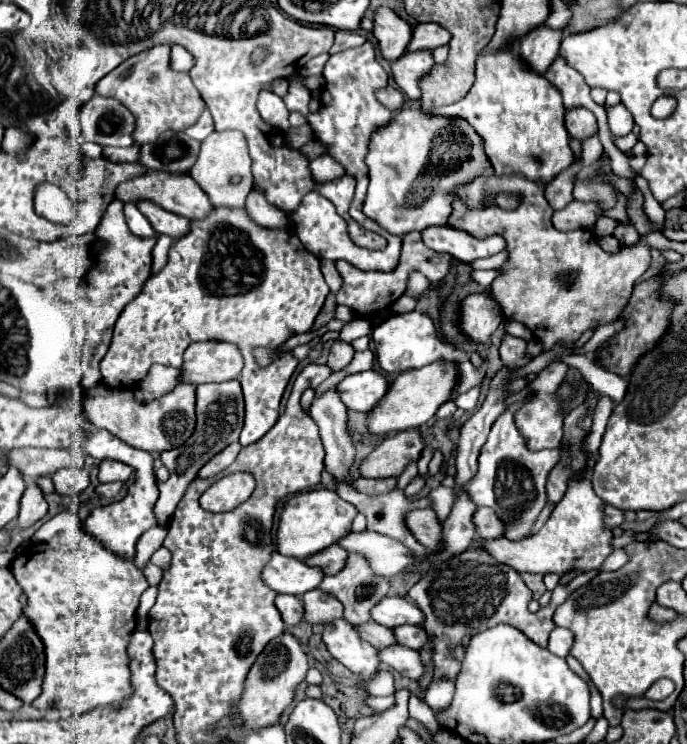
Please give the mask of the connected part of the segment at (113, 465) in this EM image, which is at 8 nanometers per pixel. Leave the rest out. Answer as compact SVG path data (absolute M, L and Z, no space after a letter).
M102 460L98 466L98 480L100 482L126 482L128 476L132 474L132 468L116 462L116 460Z

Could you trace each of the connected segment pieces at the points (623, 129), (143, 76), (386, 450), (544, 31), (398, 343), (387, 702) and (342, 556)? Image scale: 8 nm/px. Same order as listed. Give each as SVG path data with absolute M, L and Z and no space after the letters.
M618 104L613 107L605 107L606 116L608 116L608 126L614 134L628 134L634 126L634 118L632 114L622 106Z
M166 44L154 46L122 62L122 66L114 68L114 72L110 72L106 78L102 78L96 84L96 94L106 98L116 98L130 112L134 112L134 118L136 118L134 144L136 146L154 142L166 130L180 132L190 128L206 108L190 76L182 72L174 72L170 68L170 46Z
M406 430L388 436L380 446L376 446L360 464L360 476L364 478L388 478L400 476L410 460L418 460L424 448L420 432Z
M540 24L538 28L530 30L528 34L524 34L520 38L518 54L532 70L544 74L546 68L558 56L558 50L562 44L562 34L564 34L564 30L554 30L546 24Z
M416 310L408 312L408 314L398 314L398 316L392 316L388 318L386 322L374 326L372 330L372 340L376 344L376 358L378 358L378 364L384 372L388 374L398 374L402 370L414 370L414 368L422 368L430 362L436 362L436 360L444 360L444 362L452 362L456 364L458 368L458 380L456 380L456 386L454 386L454 396L462 394L462 392L468 392L470 388L482 384L482 378L486 374L486 368L488 368L488 360L484 359L481 366L474 366L468 358L468 354L458 348L456 344L448 342L446 338L442 338L438 332L436 332L436 326L434 322L426 316L426 314L420 314Z
M366 696L366 698L364 698L364 704L370 706L374 712L382 712L384 708L392 706L392 702L394 702L392 696L390 696L390 698L372 698L372 696Z
M332 544L332 546L316 552L314 556L306 558L304 562L306 562L308 566L320 568L320 570L328 576L328 574L338 574L338 572L342 570L342 564L346 562L346 558L348 558L346 550L342 550L338 544Z

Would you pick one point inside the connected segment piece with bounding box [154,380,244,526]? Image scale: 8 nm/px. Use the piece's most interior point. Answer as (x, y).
(219, 407)

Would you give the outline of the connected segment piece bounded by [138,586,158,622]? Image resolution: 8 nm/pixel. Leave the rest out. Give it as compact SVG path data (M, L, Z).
M150 586L142 596L140 596L140 606L138 606L138 620L144 622L146 614L150 612L150 608L154 606L154 600L156 600L156 586Z

